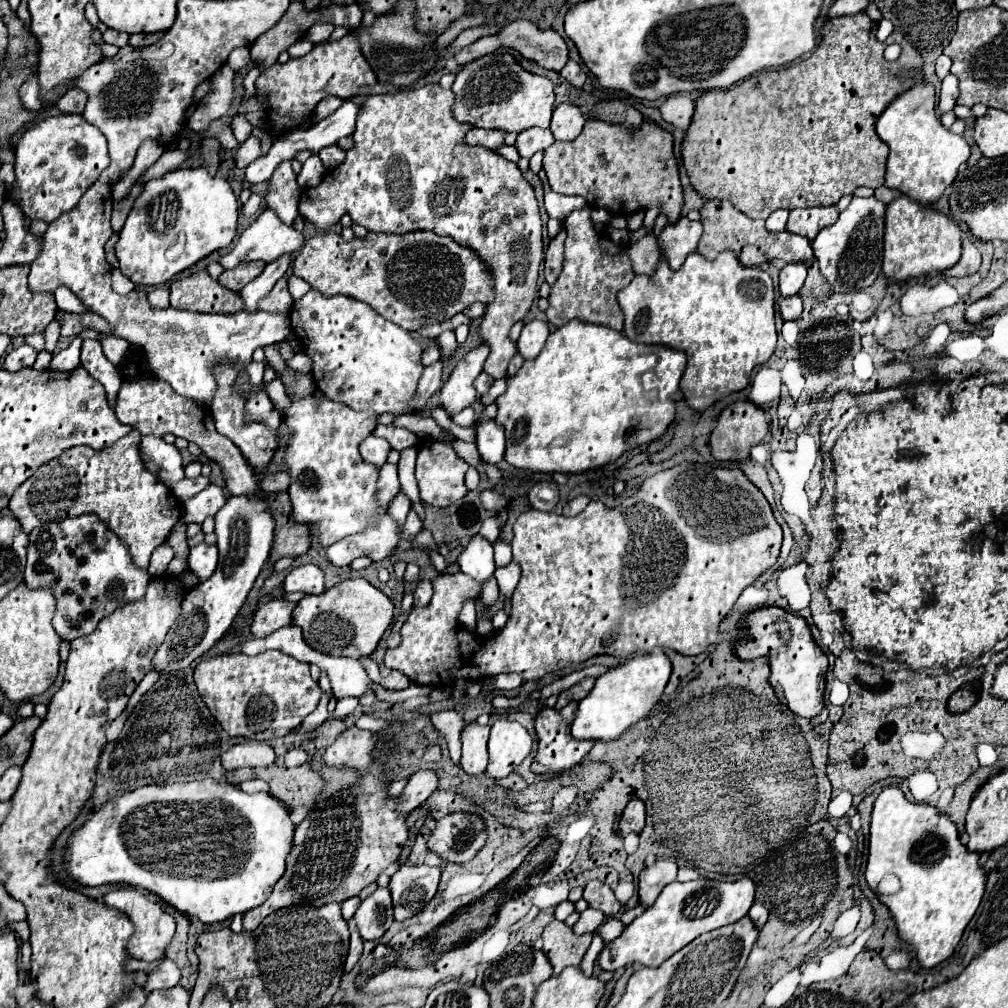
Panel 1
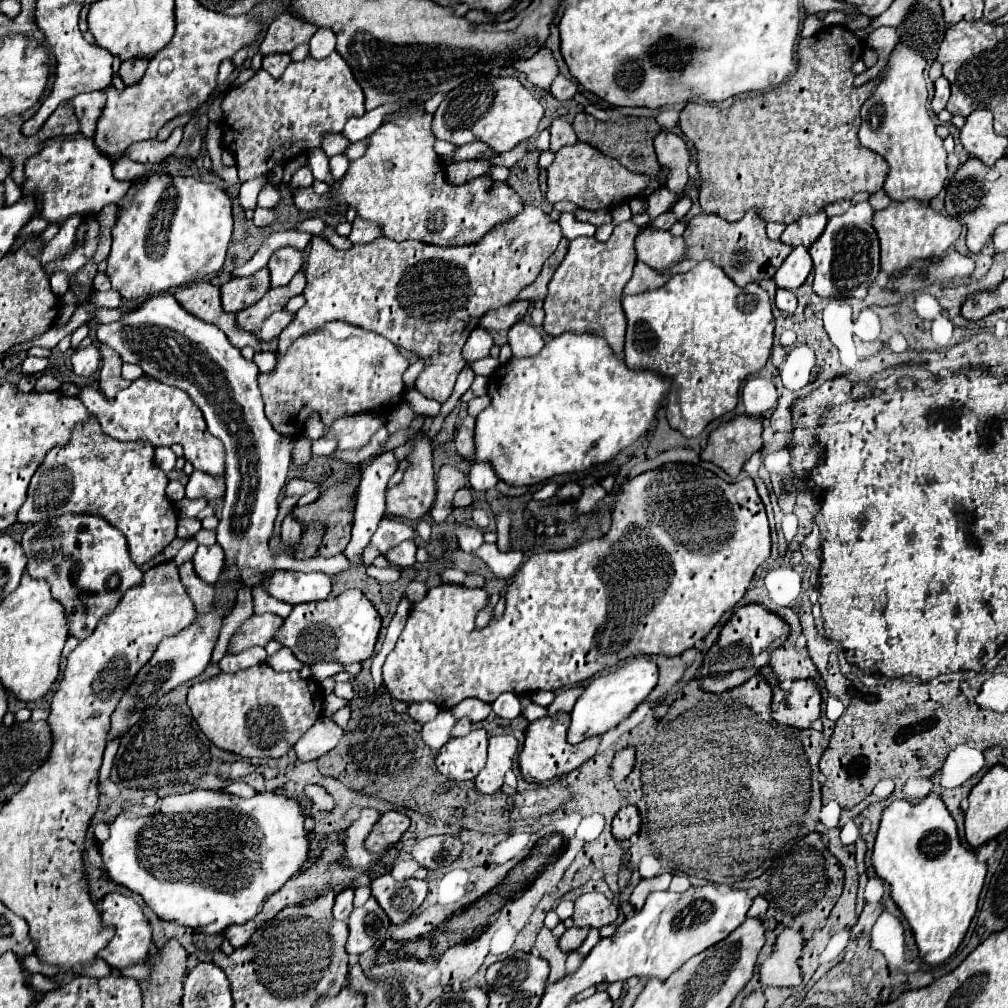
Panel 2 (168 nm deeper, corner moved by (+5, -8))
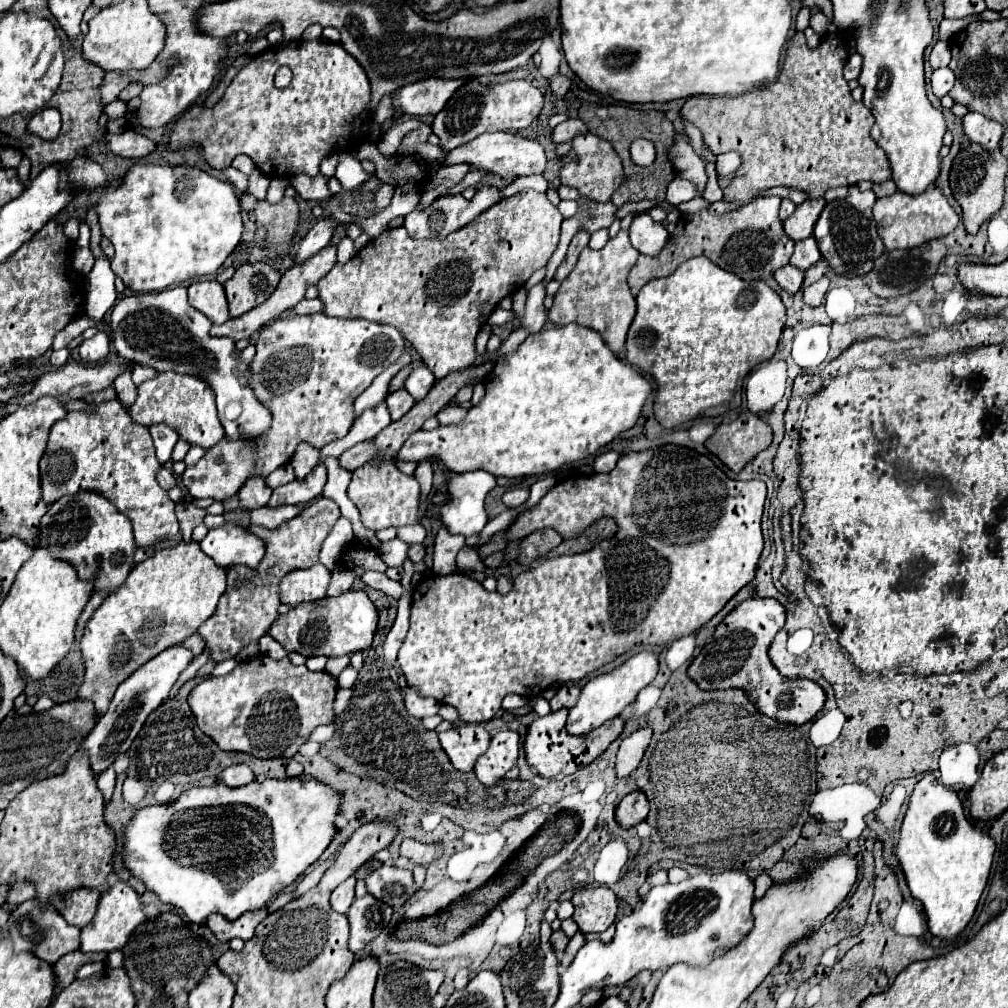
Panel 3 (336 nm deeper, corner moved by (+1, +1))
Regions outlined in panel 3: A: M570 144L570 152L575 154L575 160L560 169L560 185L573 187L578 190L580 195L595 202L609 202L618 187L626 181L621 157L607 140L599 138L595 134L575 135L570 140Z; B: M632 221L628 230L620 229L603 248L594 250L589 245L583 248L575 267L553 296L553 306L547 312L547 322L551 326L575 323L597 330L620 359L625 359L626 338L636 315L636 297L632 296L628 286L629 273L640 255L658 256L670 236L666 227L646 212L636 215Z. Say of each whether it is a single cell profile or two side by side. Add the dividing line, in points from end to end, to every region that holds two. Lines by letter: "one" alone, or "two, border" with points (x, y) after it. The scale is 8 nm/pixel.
A: one
B: two, border (628, 230), (629, 241), (640, 254)

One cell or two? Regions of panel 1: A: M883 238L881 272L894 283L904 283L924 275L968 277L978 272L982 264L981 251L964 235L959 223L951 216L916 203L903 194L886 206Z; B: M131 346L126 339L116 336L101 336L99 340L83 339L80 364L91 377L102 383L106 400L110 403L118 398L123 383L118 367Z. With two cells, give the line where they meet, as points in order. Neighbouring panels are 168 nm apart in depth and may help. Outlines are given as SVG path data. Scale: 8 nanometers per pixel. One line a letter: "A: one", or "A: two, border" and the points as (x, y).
A: two, border (964, 235), (960, 239), (961, 254), (959, 260), (943, 274)
B: two, border (99, 339), (103, 354), (117, 367)

